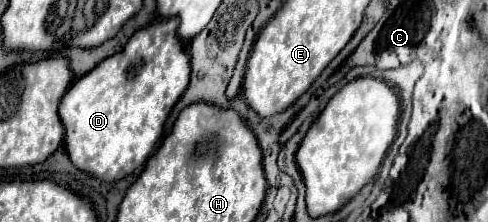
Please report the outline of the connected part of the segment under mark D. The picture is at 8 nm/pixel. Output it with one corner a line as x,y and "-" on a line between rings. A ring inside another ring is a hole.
169,17
139,29
125,45
125,51
107,57
69,87
59,105
59,117
65,127
67,155
77,169
103,181
119,181
145,165
163,133
169,111
189,85
189,57
177,35
177,25
179,19

